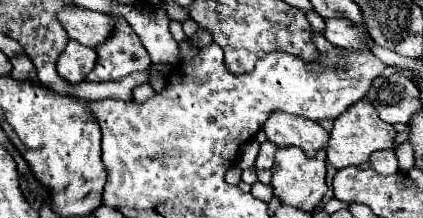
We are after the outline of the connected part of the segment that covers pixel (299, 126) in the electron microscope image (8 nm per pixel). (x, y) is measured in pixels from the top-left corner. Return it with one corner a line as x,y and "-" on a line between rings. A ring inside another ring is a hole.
284,111
270,113
262,131
274,145
296,145
304,149
308,157
314,157
318,149
326,147
328,143
328,131
324,131
318,123

